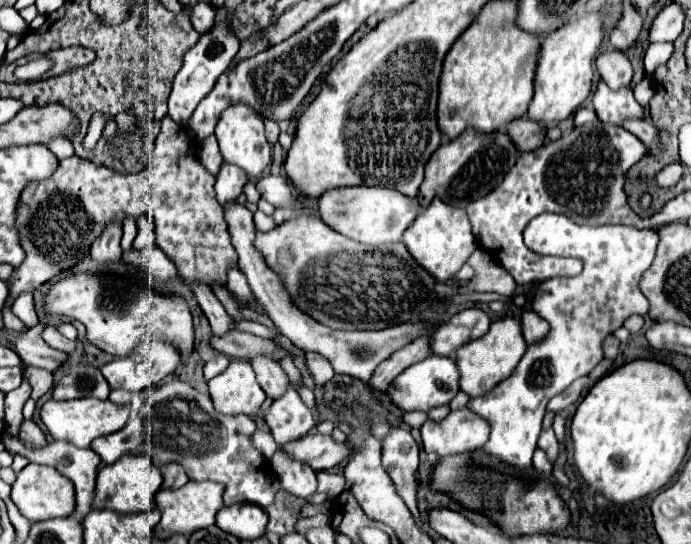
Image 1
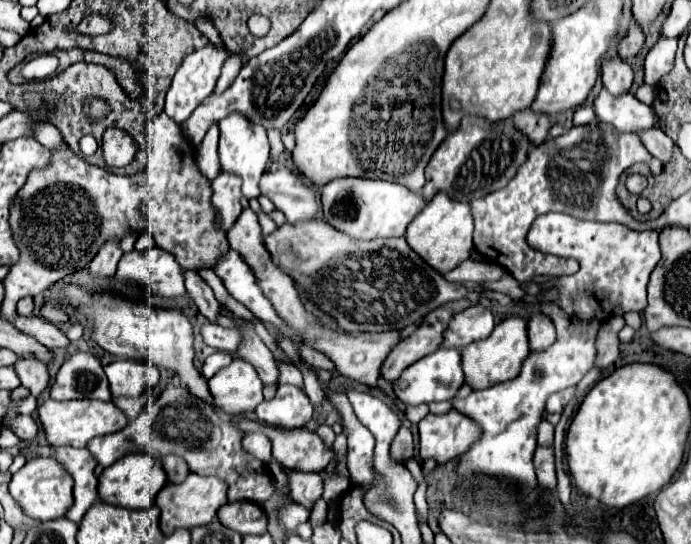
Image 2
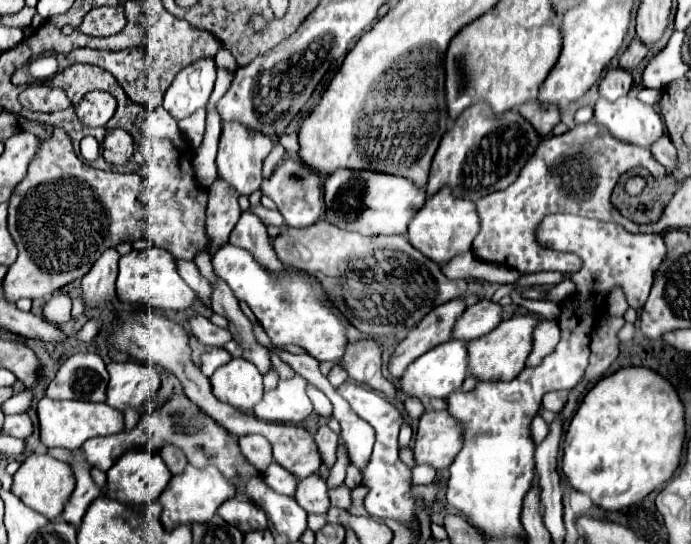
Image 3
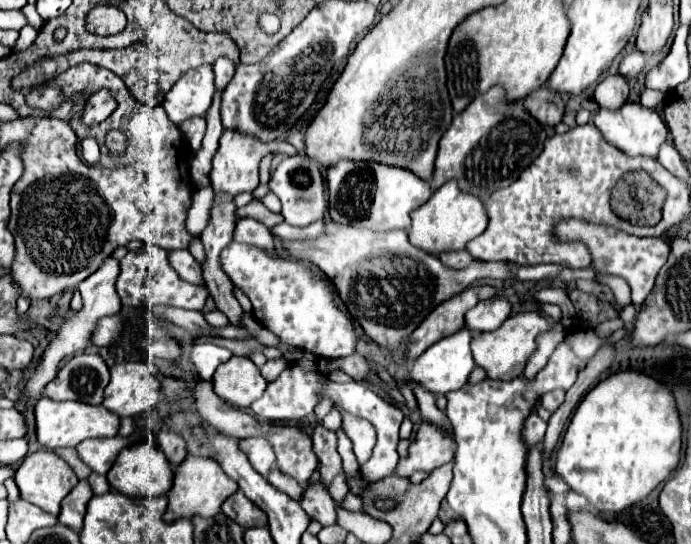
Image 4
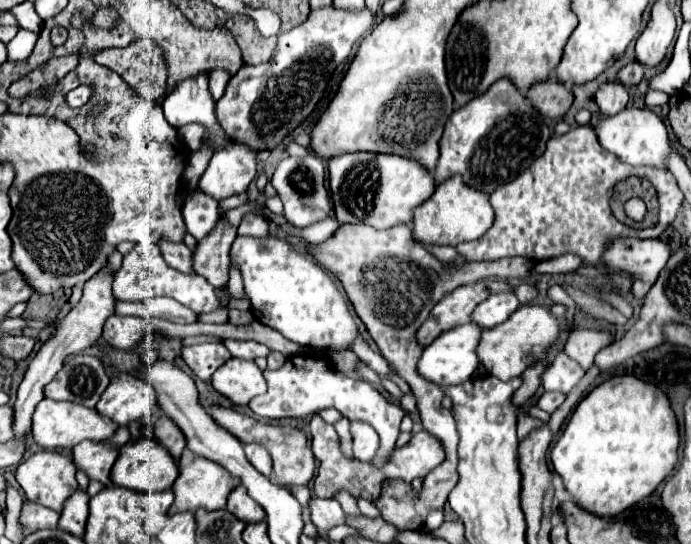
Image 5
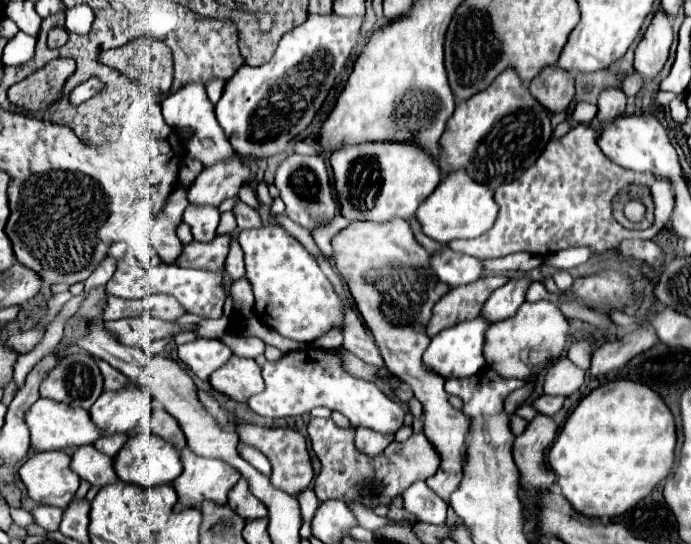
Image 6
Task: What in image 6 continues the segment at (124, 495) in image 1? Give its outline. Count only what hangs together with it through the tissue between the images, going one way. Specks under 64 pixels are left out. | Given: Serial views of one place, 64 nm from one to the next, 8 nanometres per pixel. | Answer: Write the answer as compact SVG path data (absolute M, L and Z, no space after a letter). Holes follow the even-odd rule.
M140 432L136 436L130 436L126 444L120 448L120 452L114 458L114 470L120 480L138 484L144 488L154 488L158 484L170 484L176 476L182 472L182 458L176 444L152 434L152 432Z

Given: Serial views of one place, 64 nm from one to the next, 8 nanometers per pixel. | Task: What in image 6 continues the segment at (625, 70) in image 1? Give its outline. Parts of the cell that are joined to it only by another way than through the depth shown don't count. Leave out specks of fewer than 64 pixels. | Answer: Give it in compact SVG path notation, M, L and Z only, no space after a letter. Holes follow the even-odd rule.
M622 90L602 92L598 98L598 120L600 124L610 124L616 116L622 116L626 108L626 96Z

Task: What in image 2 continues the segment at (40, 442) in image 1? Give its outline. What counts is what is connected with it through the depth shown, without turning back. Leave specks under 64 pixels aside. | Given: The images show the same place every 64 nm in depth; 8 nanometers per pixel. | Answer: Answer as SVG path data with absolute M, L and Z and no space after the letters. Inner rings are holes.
M16 416L14 420L8 422L8 428L20 438L20 440L32 440L38 432L36 422L30 416Z

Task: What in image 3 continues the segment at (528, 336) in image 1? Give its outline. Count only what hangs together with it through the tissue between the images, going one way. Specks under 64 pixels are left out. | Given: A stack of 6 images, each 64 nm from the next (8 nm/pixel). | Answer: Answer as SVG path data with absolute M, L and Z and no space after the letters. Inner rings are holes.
M542 320L540 328L536 328L534 348L526 360L526 368L536 368L560 342L560 326L554 320Z

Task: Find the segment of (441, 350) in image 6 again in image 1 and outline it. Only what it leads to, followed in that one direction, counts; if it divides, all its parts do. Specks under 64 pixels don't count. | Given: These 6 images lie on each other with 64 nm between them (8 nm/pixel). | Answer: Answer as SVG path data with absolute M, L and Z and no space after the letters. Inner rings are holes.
M428 356L426 360L412 364L406 368L388 388L392 402L402 408L404 412L410 410L430 410L434 406L448 404L460 390L460 374L456 368L456 358L454 356Z

